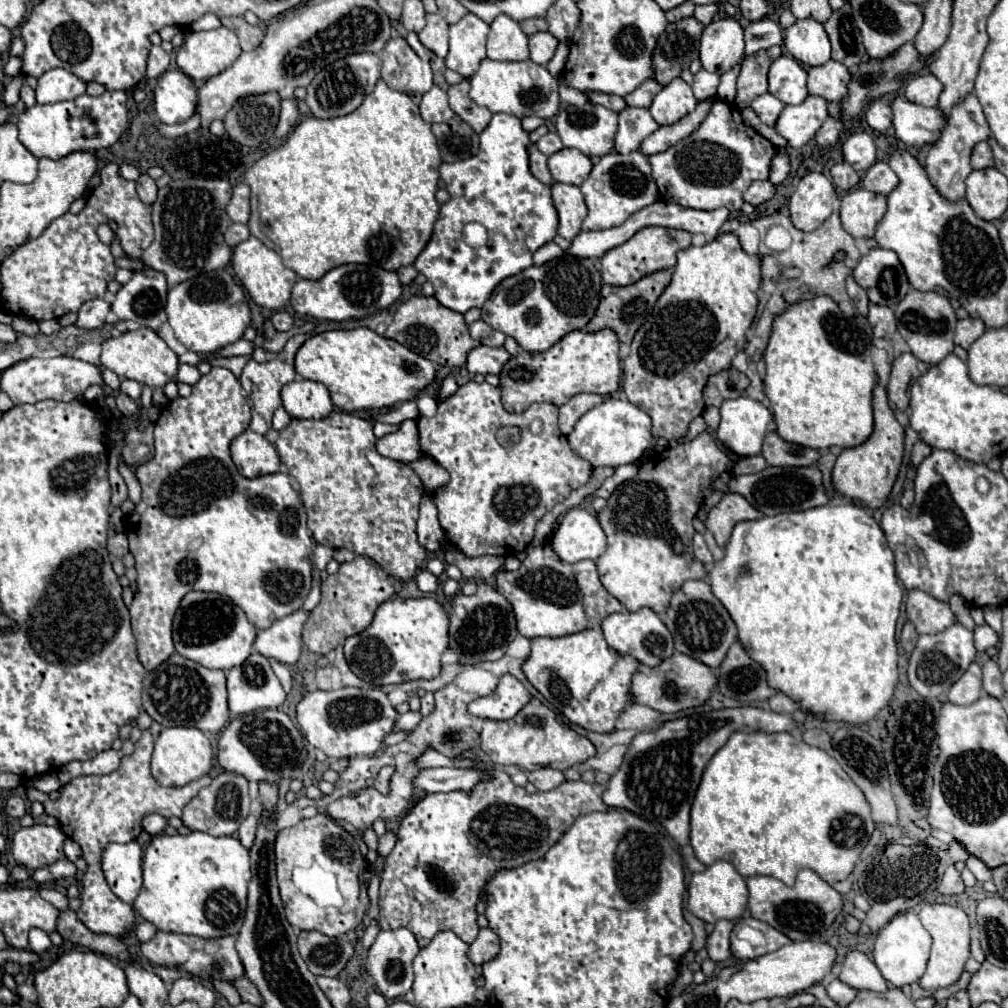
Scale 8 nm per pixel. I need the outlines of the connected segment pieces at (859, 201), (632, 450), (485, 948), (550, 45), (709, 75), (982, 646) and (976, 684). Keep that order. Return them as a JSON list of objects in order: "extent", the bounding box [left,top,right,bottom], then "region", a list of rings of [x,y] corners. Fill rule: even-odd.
[{"extent":[841,188,887,238],"region":[[[853,188],[841,200],[843,228],[855,238],[873,238],[885,208],[887,196],[869,192],[865,188]]]},{"extent":[567,398,651,468],"region":[[[607,398],[599,406],[591,408],[579,418],[575,430],[567,436],[569,446],[575,454],[585,458],[593,468],[597,466],[621,466],[637,462],[651,448],[651,418],[627,400]]]},{"extent":[469,928,499,964],"region":[[[481,928],[479,936],[473,944],[469,944],[469,958],[473,964],[483,964],[495,958],[499,952],[499,938],[491,928]]]},{"extent":[529,32,559,66],"region":[[[537,32],[537,34],[529,36],[531,60],[545,66],[553,58],[553,54],[557,50],[557,44],[559,44],[559,40],[549,32]]]},{"extent":[693,70,719,100],"region":[[[699,70],[695,76],[693,76],[693,94],[697,100],[707,100],[707,98],[713,98],[717,96],[717,86],[719,86],[719,74],[713,74],[713,72],[707,72],[707,70]]]},{"extent":[975,624,999,652],"region":[[[983,624],[983,626],[975,628],[975,648],[977,648],[977,652],[985,652],[989,646],[997,646],[997,644],[999,644],[999,636],[991,626]]]},{"extent":[947,664,981,704],"region":[[[971,664],[967,672],[951,686],[947,698],[953,704],[971,704],[981,696],[981,668],[979,664]]]}]

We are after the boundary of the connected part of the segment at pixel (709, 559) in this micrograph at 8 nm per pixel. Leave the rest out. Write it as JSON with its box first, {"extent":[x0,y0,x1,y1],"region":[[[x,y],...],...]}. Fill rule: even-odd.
{"extent":[693,534,713,566],"region":[[[695,534],[693,544],[695,544],[695,556],[697,556],[705,566],[711,566],[711,564],[713,564],[713,556],[711,556],[711,552],[709,552],[709,548],[707,548],[707,544],[705,544],[705,540],[703,540],[701,534]]]}

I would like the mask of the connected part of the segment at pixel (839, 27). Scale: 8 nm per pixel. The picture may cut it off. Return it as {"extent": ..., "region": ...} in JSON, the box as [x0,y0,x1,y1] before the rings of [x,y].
{"extent":[823,2,865,68],"region":[[[845,2],[843,8],[835,10],[823,26],[825,26],[825,32],[827,32],[831,46],[833,46],[833,52],[831,52],[833,60],[851,68],[865,58],[861,32],[851,16],[849,2]]]}

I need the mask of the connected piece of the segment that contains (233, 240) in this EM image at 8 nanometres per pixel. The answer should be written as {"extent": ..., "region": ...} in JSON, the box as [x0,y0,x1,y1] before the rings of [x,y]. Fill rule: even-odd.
{"extent":[225,224,249,248],"region":[[[231,224],[227,230],[225,230],[225,242],[233,248],[237,246],[239,242],[247,240],[249,238],[249,228],[247,224]]]}

